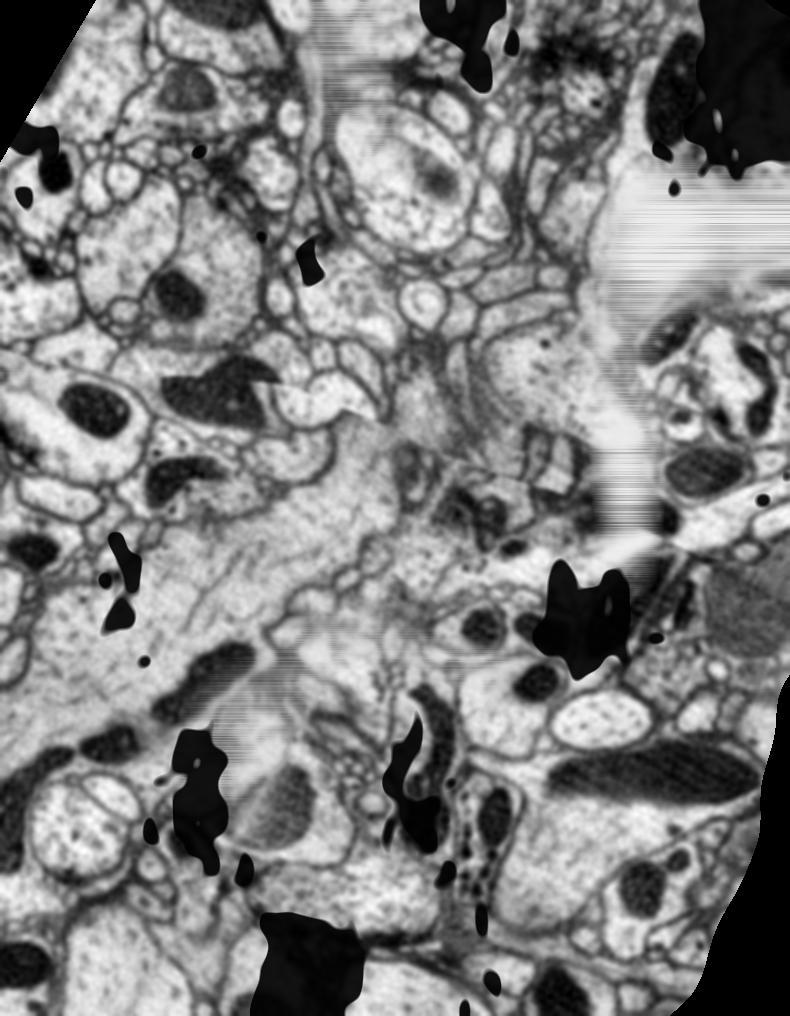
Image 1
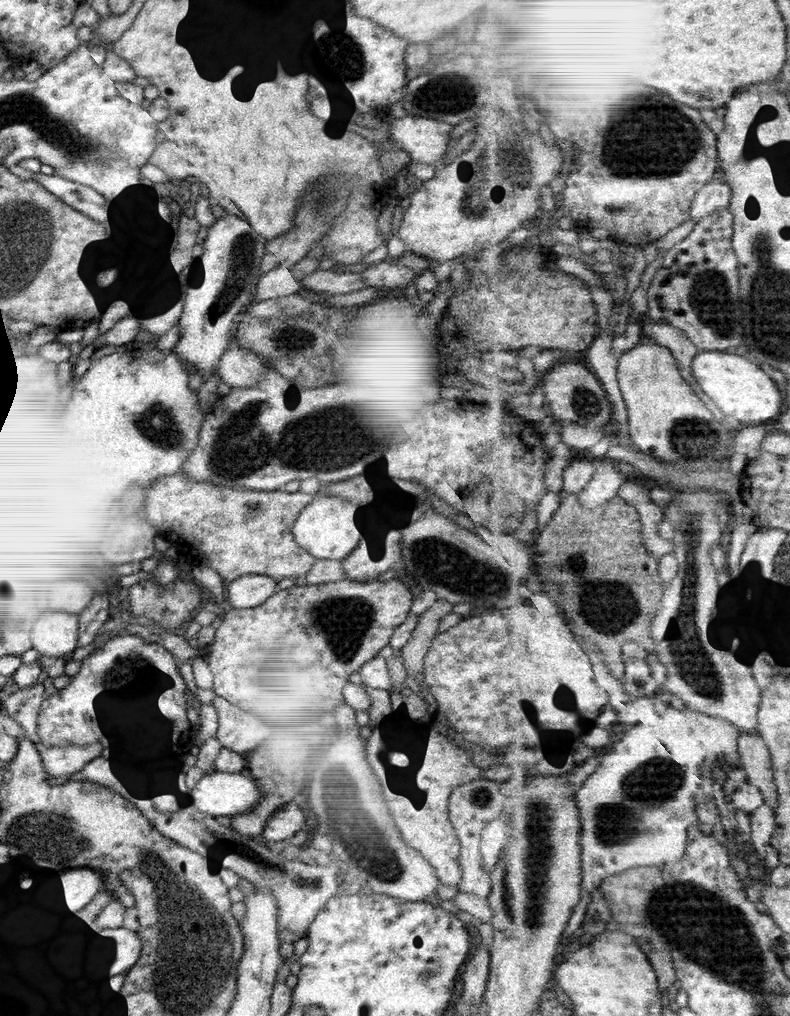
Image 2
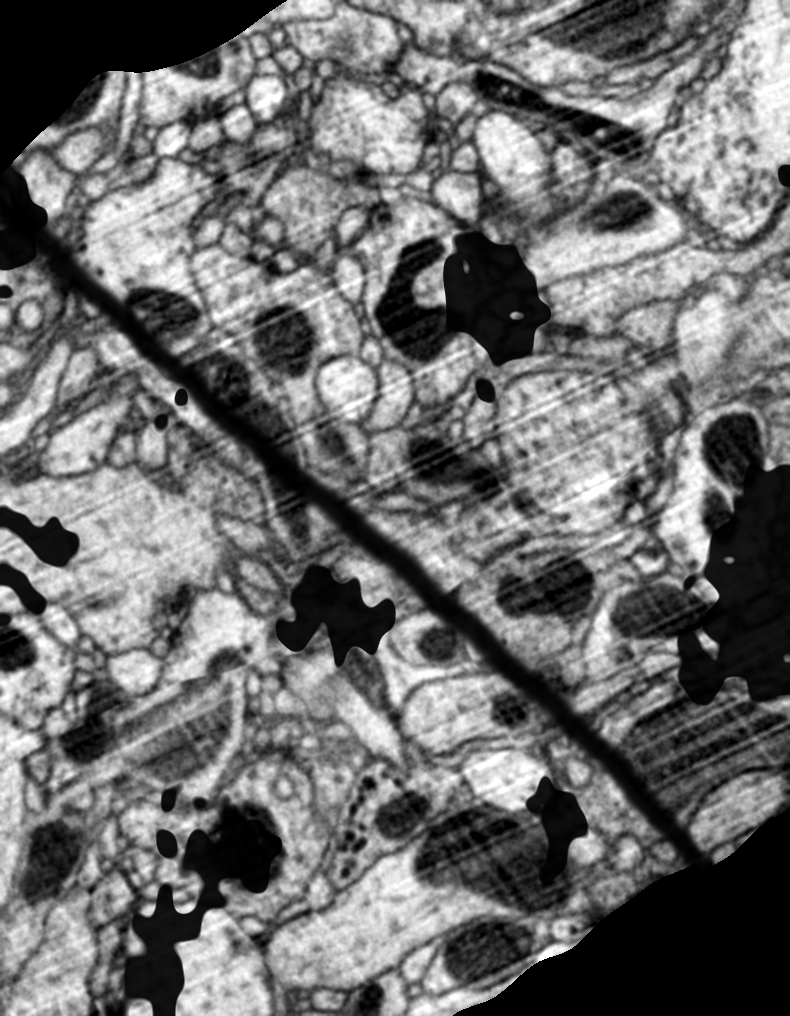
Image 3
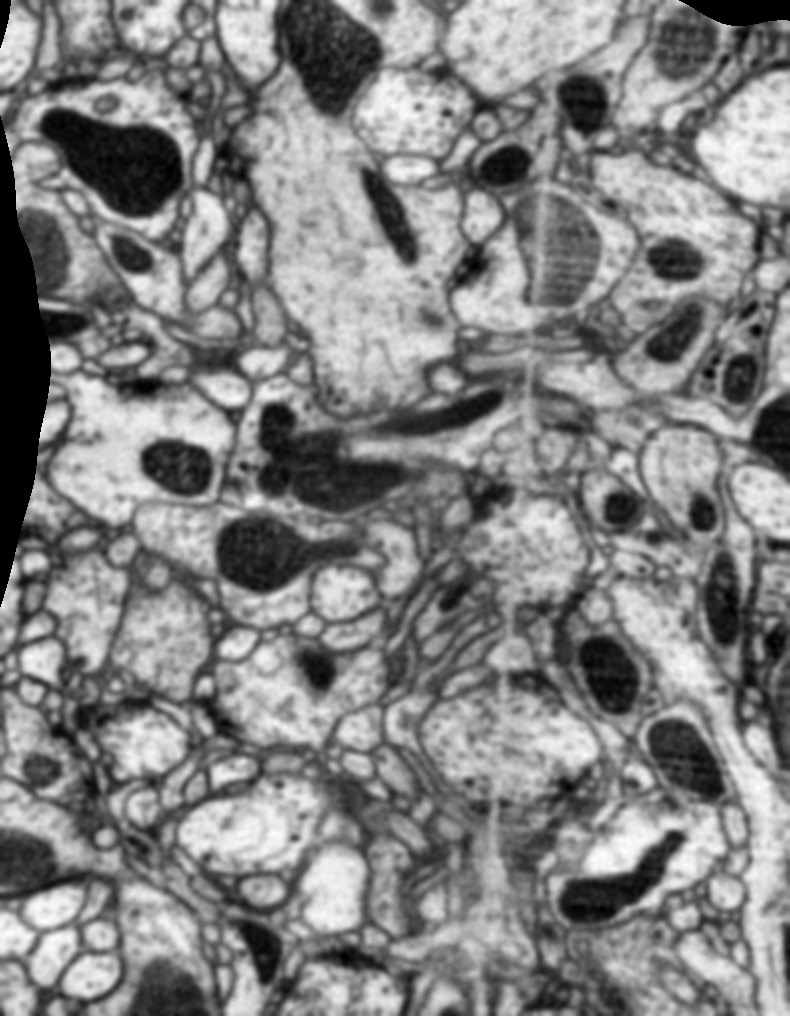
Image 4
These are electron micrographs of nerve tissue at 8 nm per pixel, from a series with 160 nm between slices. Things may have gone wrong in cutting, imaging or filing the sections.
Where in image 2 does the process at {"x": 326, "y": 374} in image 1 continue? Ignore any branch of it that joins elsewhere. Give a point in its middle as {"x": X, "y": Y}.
{"x": 329, "y": 528}

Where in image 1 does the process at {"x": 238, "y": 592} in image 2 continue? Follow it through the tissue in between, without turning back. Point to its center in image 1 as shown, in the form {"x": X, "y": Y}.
{"x": 279, "y": 297}

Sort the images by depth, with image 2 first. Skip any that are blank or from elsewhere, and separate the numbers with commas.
2, 3, 4, 1

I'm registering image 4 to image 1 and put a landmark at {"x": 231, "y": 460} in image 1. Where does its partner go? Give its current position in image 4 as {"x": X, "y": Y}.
{"x": 322, "y": 504}

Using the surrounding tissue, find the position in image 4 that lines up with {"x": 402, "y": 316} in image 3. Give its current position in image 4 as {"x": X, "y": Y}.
{"x": 299, "y": 663}

